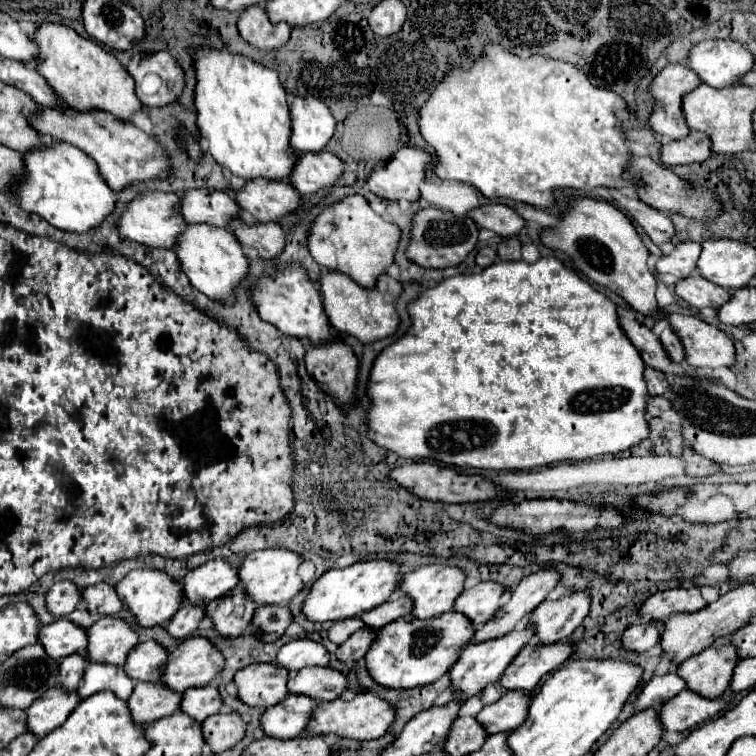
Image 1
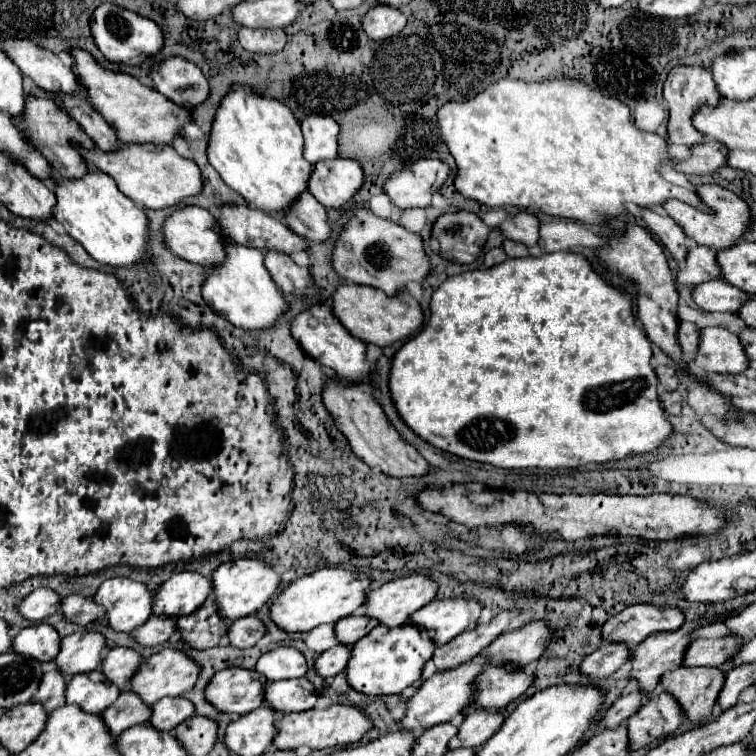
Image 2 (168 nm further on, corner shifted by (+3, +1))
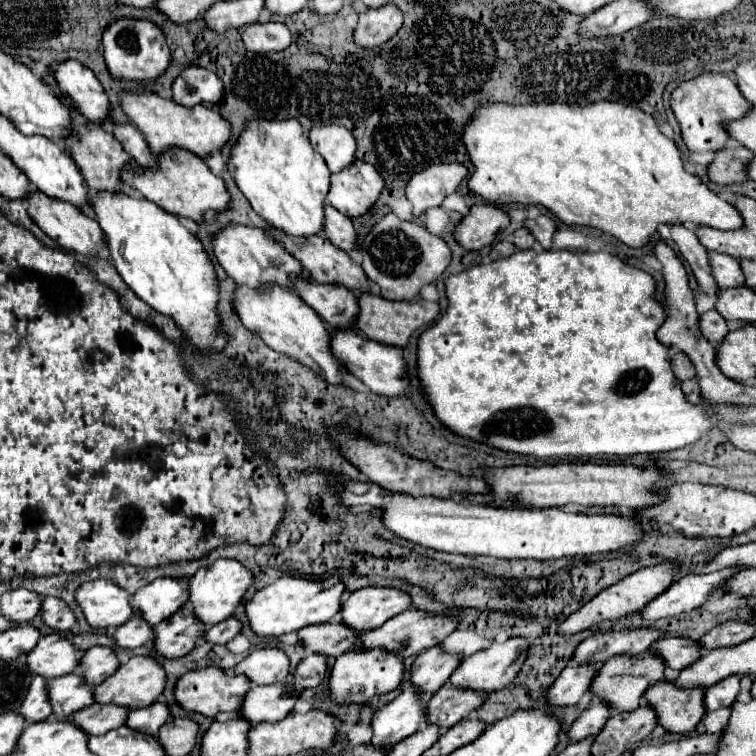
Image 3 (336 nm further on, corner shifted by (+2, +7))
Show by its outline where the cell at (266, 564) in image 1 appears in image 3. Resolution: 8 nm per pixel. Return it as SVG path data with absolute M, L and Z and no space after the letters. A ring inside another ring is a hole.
M217 559L213 565L201 567L189 579L189 605L193 605L193 613L207 627L221 623L223 619L229 619L235 613L243 595L253 585L253 579L255 579L255 575L243 563L239 563L235 559Z

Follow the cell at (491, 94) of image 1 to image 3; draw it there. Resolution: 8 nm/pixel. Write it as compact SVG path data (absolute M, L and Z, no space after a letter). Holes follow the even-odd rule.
M489 103L487 107L477 107L469 119L469 123L463 129L463 143L467 149L467 155L475 167L473 175L467 181L469 191L481 195L483 199L491 201L491 203L499 203L499 205L509 205L509 203L519 203L519 205L543 205L547 207L551 213L555 213L563 223L567 225L589 225L589 227L597 227L603 233L613 235L615 239L619 239L621 243L629 245L629 247L641 247L647 243L649 235L653 235L657 231L659 223L693 223L693 225L709 225L715 229L739 229L743 225L741 215L737 213L737 209L719 199L713 191L709 191L699 177L685 173L683 169L683 159L679 155L677 145L665 137L663 133L659 133L657 123L651 115L639 111L637 107L631 105L623 105L623 103L593 103L593 109L583 109L579 103L531 103L531 105L509 105L509 103Z

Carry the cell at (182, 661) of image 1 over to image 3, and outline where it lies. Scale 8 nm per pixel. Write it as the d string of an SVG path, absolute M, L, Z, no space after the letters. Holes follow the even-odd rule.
M149 655L131 657L127 663L123 663L111 677L107 677L101 685L95 687L95 701L97 703L115 703L131 709L141 709L157 701L157 697L163 693L167 683L167 675L163 671L163 665Z

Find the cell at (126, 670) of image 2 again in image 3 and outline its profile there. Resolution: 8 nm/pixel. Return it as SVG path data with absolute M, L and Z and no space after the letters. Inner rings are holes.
M91 647L79 661L81 677L89 687L103 683L103 679L107 679L107 675L111 675L117 665L119 657L111 647Z

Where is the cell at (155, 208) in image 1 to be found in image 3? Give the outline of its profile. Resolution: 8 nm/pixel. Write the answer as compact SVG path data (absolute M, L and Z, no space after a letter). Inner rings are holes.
M229 223L223 229L219 229L213 237L211 237L211 245L213 245L213 255L219 261L219 265L225 269L225 273L237 283L237 285L247 285L253 289L263 289L269 283L279 283L291 289L291 283L287 279L289 273L303 273L301 263L283 249L283 245L279 245L275 239L271 239L269 235L265 235L263 229L257 227L245 227L245 225L237 225L237 223Z

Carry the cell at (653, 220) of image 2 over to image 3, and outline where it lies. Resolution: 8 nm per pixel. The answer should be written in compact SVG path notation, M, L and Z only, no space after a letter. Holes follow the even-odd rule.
M681 223L669 225L669 229L671 229L671 237L673 237L673 241L677 243L681 255L683 255L685 261L691 265L691 269L693 269L695 279L699 281L699 285L701 285L709 295L715 295L715 293L717 293L717 283L713 281L711 271L709 271L707 249L699 243L695 231L689 231L689 229L687 229L685 225L681 225Z

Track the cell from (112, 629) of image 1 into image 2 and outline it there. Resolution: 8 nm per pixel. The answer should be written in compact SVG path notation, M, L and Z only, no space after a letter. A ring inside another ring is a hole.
M78 631L78 633L66 635L60 641L60 651L54 657L54 663L56 663L56 669L64 675L88 673L98 669L106 651L108 647L100 633Z

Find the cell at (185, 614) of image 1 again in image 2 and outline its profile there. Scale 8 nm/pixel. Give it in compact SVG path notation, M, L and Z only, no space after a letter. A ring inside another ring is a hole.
M154 615L144 625L130 631L132 639L140 643L142 647L162 645L170 639L172 633L174 633L174 619L172 617L154 617Z

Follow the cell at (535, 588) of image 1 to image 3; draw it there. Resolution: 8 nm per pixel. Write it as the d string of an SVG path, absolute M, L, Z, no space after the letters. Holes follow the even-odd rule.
M441 645L419 653L411 667L411 683L425 693L435 693L459 667L463 655L451 655Z

